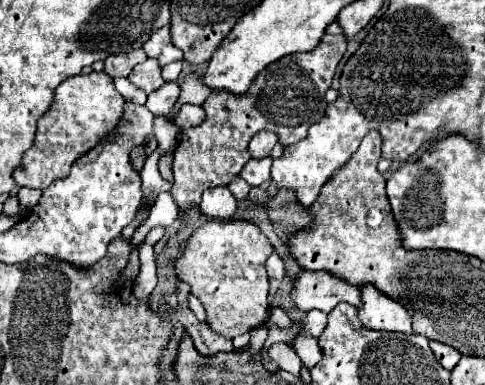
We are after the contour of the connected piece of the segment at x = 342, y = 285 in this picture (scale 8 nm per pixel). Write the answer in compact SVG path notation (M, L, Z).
M302 271L298 279L294 281L292 299L298 309L312 311L320 309L324 313L330 313L338 303L346 301L360 309L360 287L348 285L348 281L332 275L332 273L312 273Z

